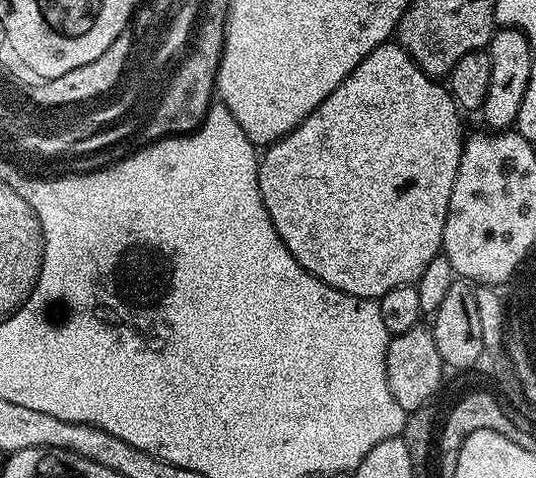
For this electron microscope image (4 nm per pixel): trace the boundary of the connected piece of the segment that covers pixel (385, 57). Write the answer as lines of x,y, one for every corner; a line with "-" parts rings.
396,41
385,42
379,48
372,50
361,63
341,81
339,88
315,108
300,124
287,136
283,136
277,142
272,143
260,155
257,171
259,172
259,192
263,196
263,204
271,216
271,224
275,224
275,232
279,232
279,240
287,244
287,252
299,260
311,276
323,280
331,288
335,288
344,294
350,294
356,298
372,298
379,300
391,288
411,286
423,276
423,268
431,264
433,258
442,253
441,241
443,240
443,228
447,208
451,204
451,188
455,188
455,172
459,172
459,160
463,145
463,133
461,134
462,111
452,94
438,79
424,74
411,60
411,56

